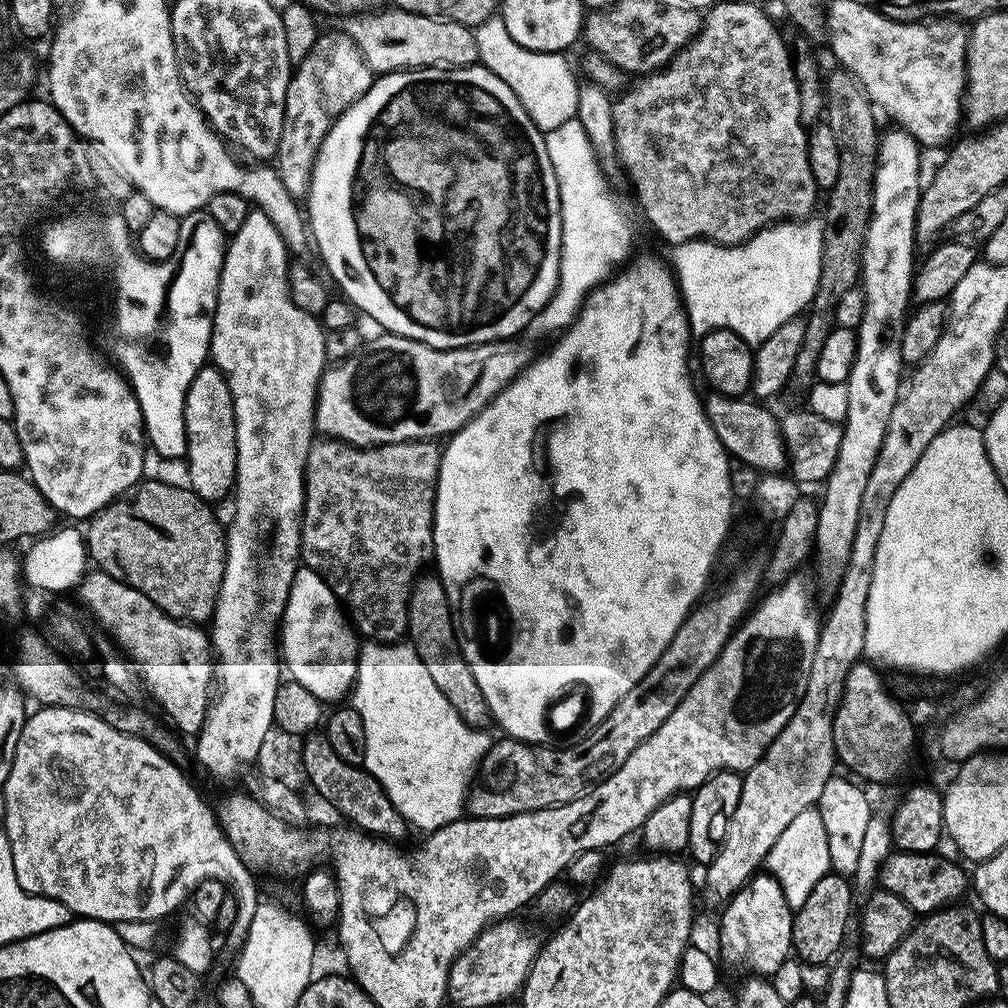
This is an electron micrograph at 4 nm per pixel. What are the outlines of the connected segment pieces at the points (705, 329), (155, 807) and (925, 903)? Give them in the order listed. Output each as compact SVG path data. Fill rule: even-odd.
M805 218L795 222L769 224L768 227L763 228L760 232L755 232L743 244L715 244L713 240L691 240L683 244L683 246L673 247L671 249L672 260L670 259L670 267L675 275L677 284L680 285L680 298L684 301L684 309L688 315L688 326L691 335L699 338L719 328L729 328L731 332L741 336L746 343L755 346L766 342L766 338L770 338L770 334L774 334L774 330L778 330L778 326L782 326L782 322L797 319L801 315L800 311L803 308L807 309L811 305L812 299L816 297L816 287L818 286L818 278L820 277L820 263L822 262L823 237L823 223L816 218Z
M40 706L29 715L26 726L22 726L22 738L18 738L18 754L14 754L14 770L10 770L10 778L6 782L6 814L2 818L2 831L7 834L8 841L12 847L14 854L14 874L18 878L18 886L22 886L22 890L26 890L35 896L48 896L51 900L62 902L62 906L66 906L69 913L75 914L77 917L86 920L103 920L111 922L113 925L121 924L127 920L150 920L153 922L160 922L163 916L168 916L180 903L187 901L191 897L194 889L202 882L207 880L217 880L222 882L225 886L231 885L232 875L236 871L241 871L244 868L244 863L239 854L234 850L234 846L224 836L224 832L220 829L220 821L216 819L213 809L204 802L200 797L200 792L187 780L186 777L180 773L180 768L176 764L171 764L168 761L169 757L161 752L159 748L148 744L142 738L126 734L122 730L116 728L115 723L103 720L100 716L95 716L94 713L88 712L84 708L54 708L51 706Z
M893 851L880 868L879 887L890 894L898 894L898 898L902 898L902 902L906 902L906 906L910 906L914 914L937 912L939 908L946 908L963 901L960 899L963 898L964 891L969 891L970 888L969 873L967 871L964 873L954 861L940 855L936 852Z

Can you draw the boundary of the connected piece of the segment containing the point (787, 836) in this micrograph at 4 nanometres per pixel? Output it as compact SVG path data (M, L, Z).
M815 807L807 808L782 830L770 854L765 860L767 871L783 886L787 902L793 910L802 906L809 897L810 890L831 871L826 827Z

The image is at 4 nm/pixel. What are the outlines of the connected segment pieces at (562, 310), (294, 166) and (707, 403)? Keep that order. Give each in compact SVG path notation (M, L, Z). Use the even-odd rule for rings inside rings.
M577 119L565 122L558 129L547 132L544 141L546 154L550 154L550 166L554 166L558 178L562 238L556 292L548 305L534 314L526 329L527 335L536 340L542 339L547 332L559 334L568 328L579 316L585 298L633 255L632 224L600 169L601 157L596 155L596 147L590 142L582 122Z
M325 31L316 37L310 54L306 54L306 58L302 58L302 62L295 65L290 78L290 86L286 90L282 138L280 139L280 145L276 147L274 167L278 178L282 178L282 184L286 186L286 190L295 198L307 197L308 187L312 181L314 162L318 158L318 150L322 146L326 134L331 130L333 122L350 105L358 102L358 98L362 98L362 94L366 94L366 90L370 90L374 79L372 67L368 65L356 43L348 37L347 31L327 32Z
M709 391L707 395L703 397L704 413L729 457L733 461L741 460L748 468L757 468L760 474L783 473L786 468L786 449L781 421L772 417L764 409L767 407L755 399L733 398L714 391Z

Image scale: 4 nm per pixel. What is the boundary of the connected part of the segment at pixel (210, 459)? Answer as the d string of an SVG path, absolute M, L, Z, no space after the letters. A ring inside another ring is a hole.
M205 366L194 374L194 382L190 382L190 390L186 394L184 403L184 429L188 439L188 480L192 491L198 493L203 500L217 502L224 495L233 491L236 483L236 419L232 395L228 389L226 378L215 366Z

